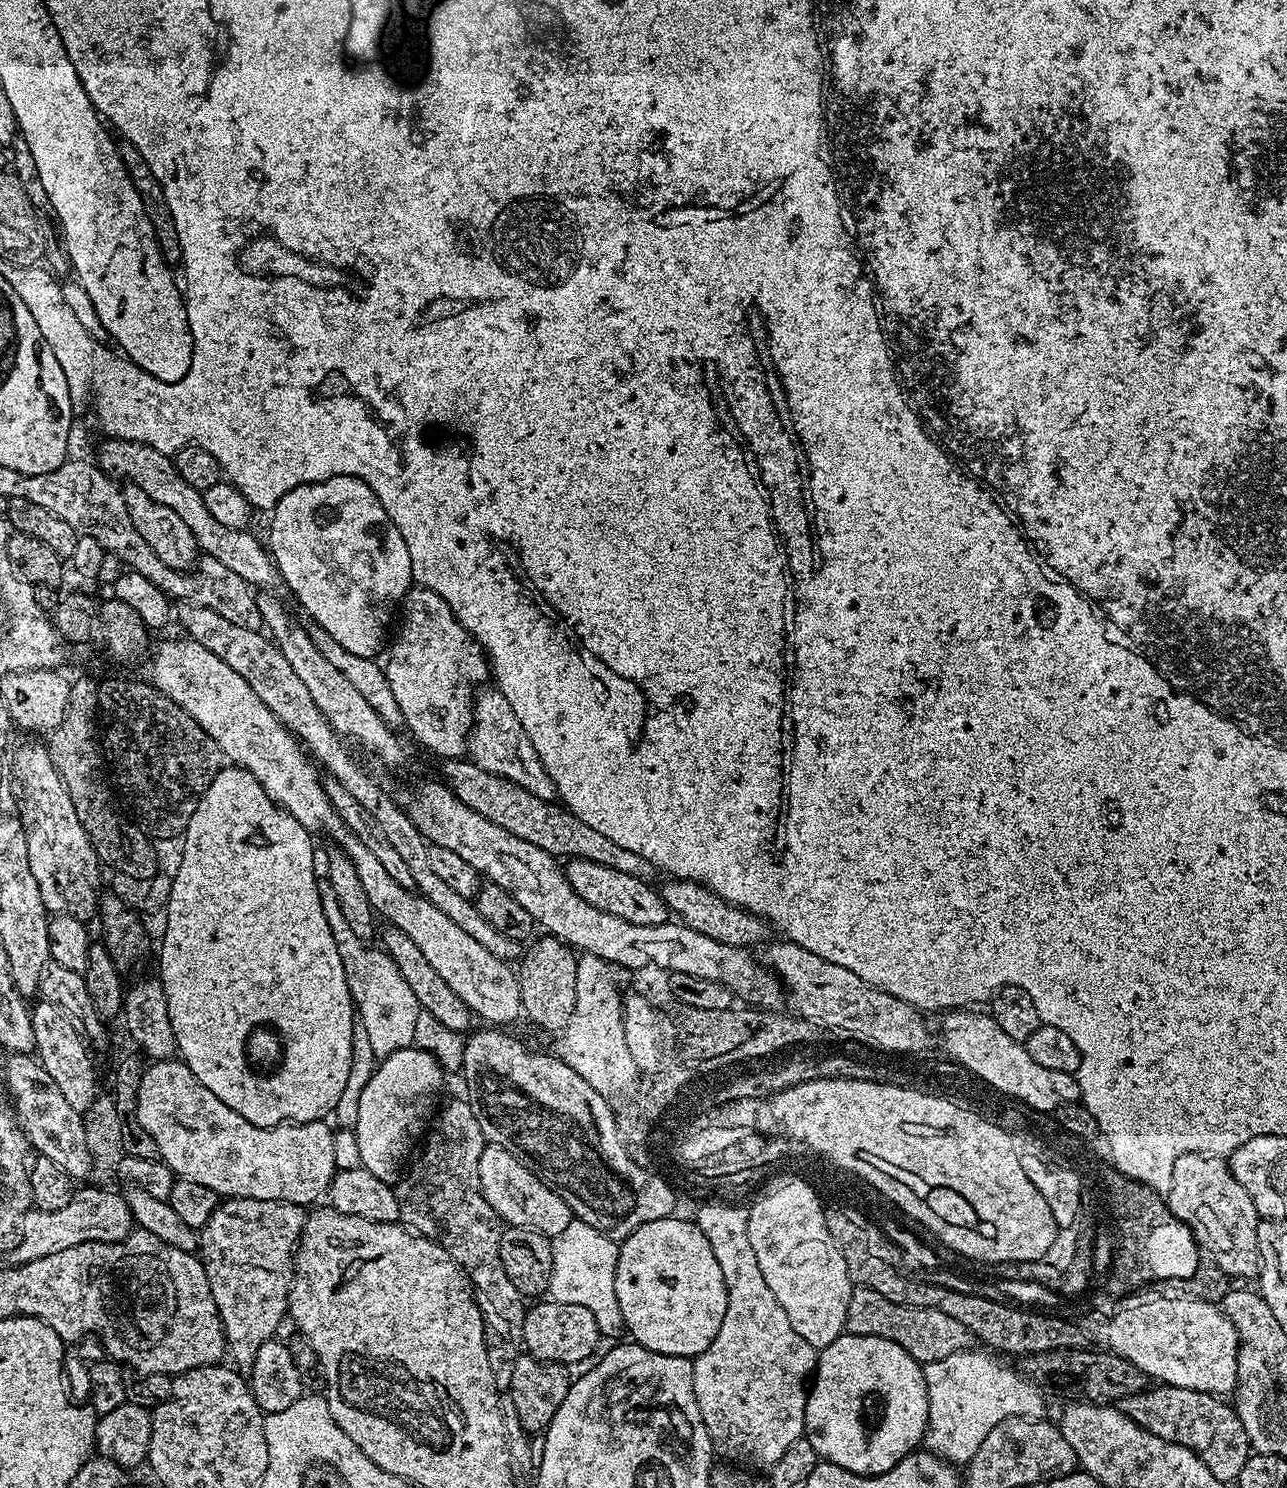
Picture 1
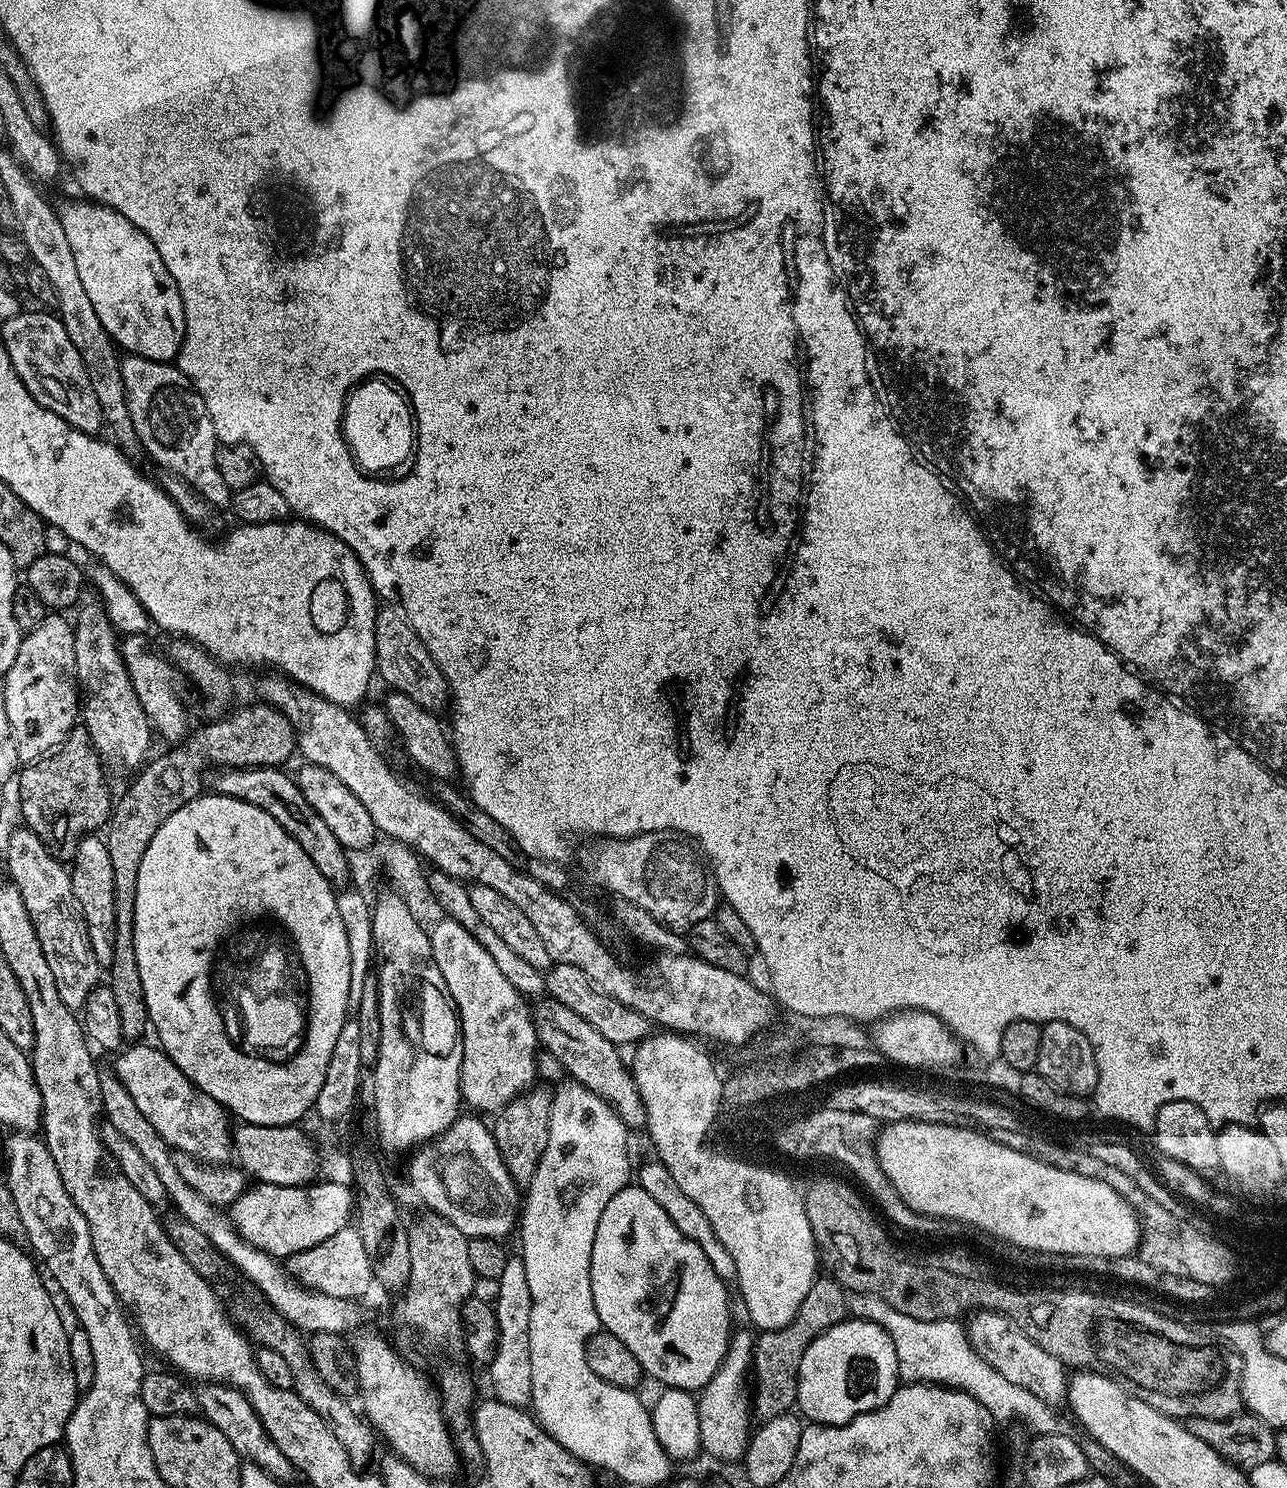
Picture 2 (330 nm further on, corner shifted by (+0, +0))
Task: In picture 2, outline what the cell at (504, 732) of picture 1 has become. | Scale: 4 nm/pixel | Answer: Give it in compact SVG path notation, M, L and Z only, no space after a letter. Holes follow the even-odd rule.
M387 603L377 609L375 620L376 671L380 678L388 682L391 689L404 692L424 708L438 710L449 701L450 689L444 672L436 660L426 650L417 632L410 626L405 610L400 604ZM398 628L404 637L398 638Z

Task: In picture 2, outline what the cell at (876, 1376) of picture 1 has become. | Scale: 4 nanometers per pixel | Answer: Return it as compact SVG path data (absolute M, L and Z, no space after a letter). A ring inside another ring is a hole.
M845 1318L841 1324L830 1326L818 1338L814 1338L814 1342L810 1342L802 1354L796 1404L799 1415L805 1421L813 1424L848 1424L854 1417L872 1412L890 1402L900 1383L898 1354L894 1354L894 1342L890 1334L869 1320Z

